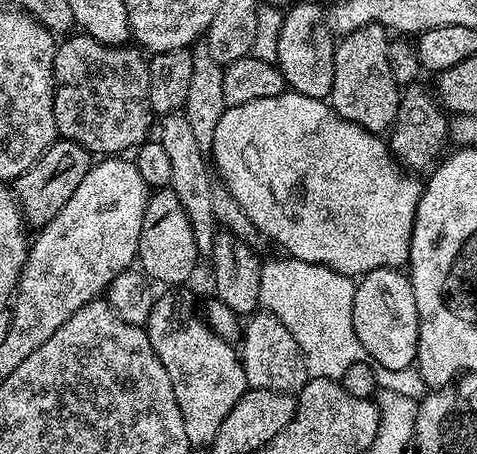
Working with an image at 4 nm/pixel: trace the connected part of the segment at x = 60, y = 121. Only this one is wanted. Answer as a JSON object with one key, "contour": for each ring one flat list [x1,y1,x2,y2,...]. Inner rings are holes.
{"contour":[[83,32,76,34,62,39,56,45,54,54,53,112,56,133,64,140,77,142,95,156,117,156,126,153,123,152,125,150,132,151,148,139,151,122,155,120,149,102,148,61,140,49,99,43]]}

